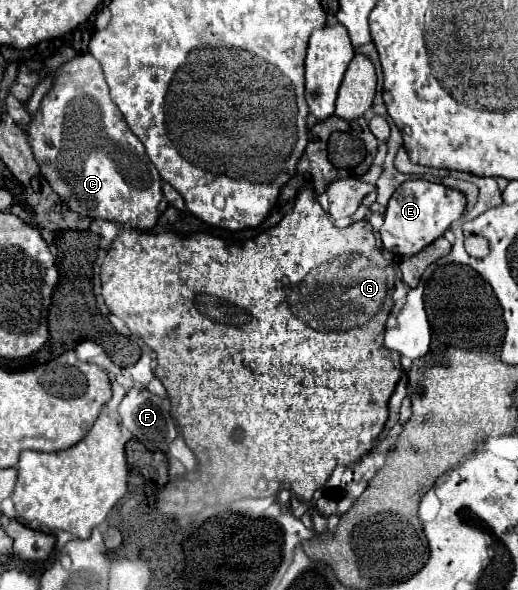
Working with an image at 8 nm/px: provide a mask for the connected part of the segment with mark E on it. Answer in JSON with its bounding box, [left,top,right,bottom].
[379,180,466,256]

